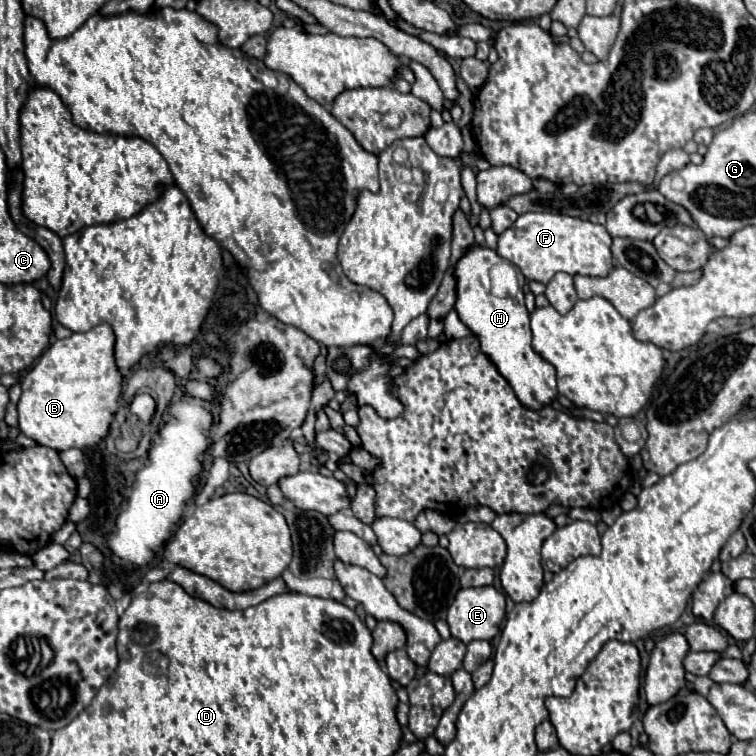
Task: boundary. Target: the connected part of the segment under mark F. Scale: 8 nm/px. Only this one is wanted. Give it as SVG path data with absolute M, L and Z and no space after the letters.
M527 212L521 214L511 228L499 234L497 254L513 262L527 280L547 284L557 272L567 272L571 276L607 276L613 268L609 246L611 236L605 226L563 214Z

